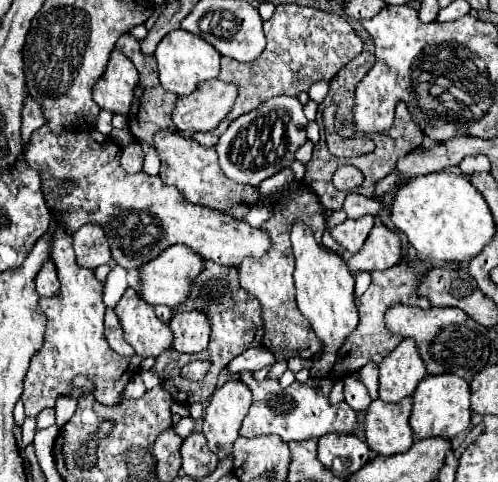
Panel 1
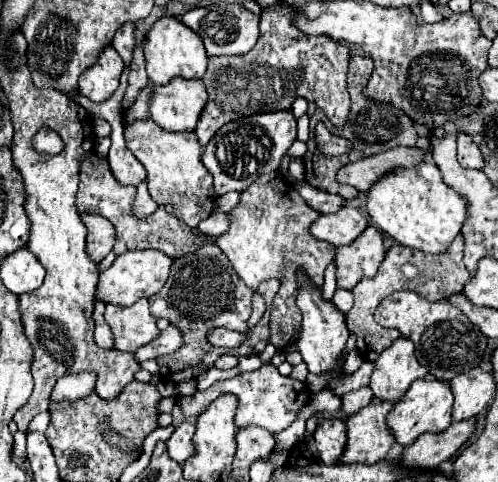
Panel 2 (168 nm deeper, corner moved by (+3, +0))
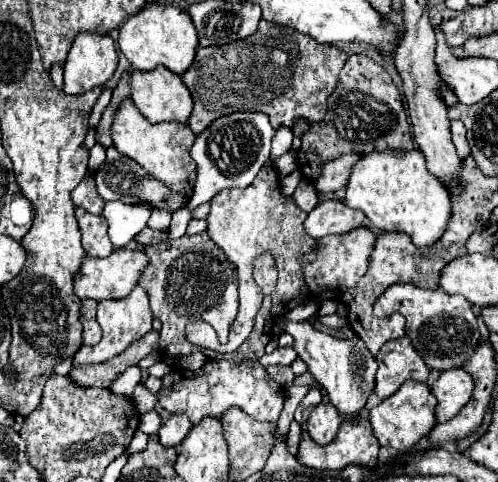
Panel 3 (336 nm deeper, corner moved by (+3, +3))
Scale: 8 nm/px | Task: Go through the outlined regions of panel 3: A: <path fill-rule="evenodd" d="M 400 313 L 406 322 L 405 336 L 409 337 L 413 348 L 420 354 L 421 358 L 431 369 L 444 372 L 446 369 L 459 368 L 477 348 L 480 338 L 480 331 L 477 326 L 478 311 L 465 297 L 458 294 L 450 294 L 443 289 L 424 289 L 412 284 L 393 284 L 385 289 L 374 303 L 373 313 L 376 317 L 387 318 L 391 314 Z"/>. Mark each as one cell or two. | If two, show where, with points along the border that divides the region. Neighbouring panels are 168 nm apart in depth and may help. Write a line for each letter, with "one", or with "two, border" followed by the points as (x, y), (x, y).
A: one

